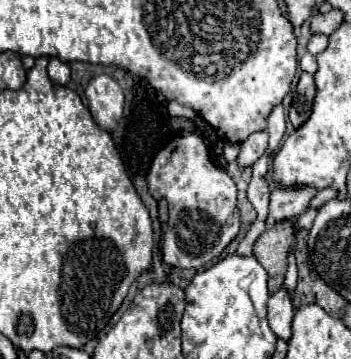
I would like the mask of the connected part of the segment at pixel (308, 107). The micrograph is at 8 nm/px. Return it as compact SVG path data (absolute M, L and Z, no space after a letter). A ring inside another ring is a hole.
M302 73L300 75L300 81L296 85L296 91L294 91L294 101L292 101L292 107L290 107L290 121L294 127L300 127L310 111L312 111L312 103L314 103L314 95L316 95L316 85L314 85L314 75L310 73Z

